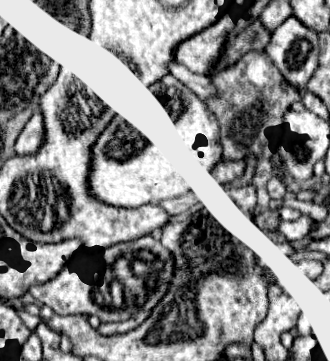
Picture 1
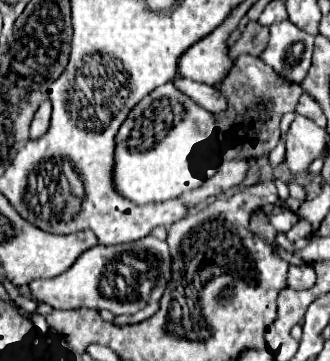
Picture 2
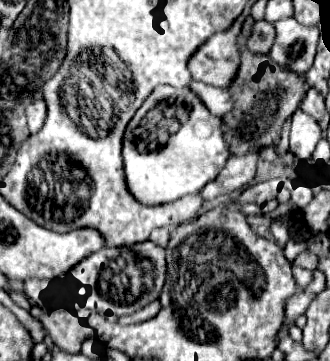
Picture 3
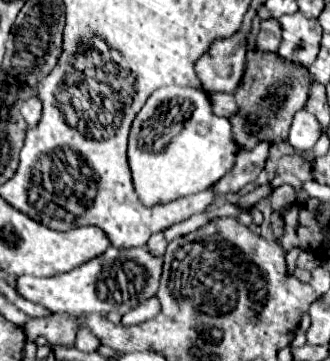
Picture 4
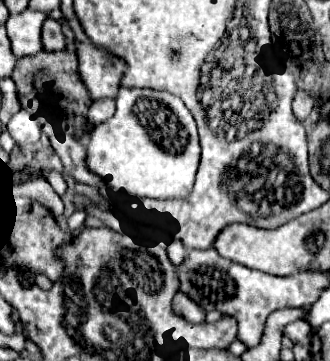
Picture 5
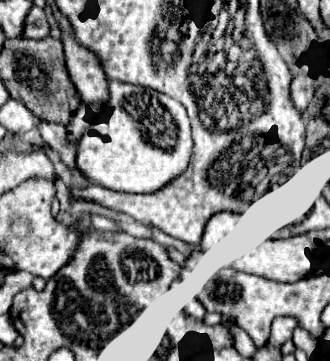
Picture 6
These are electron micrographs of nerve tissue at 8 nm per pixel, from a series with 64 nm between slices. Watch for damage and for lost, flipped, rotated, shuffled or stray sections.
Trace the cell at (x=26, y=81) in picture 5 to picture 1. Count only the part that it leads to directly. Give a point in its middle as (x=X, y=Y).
(x=250, y=100)

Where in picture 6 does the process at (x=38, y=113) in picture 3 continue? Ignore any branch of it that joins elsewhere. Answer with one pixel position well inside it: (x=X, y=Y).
(x=304, y=88)

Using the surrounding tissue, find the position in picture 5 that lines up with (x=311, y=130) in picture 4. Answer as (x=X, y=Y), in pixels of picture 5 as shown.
(x=18, y=130)

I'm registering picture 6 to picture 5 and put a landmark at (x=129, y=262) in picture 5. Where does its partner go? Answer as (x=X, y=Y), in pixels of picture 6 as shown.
(x=121, y=253)

